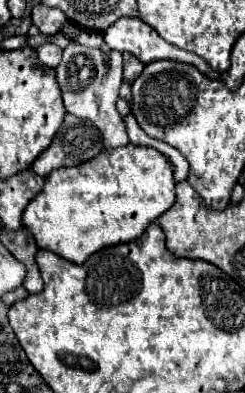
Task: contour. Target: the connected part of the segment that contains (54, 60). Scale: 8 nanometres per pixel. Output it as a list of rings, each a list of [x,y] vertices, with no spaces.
[[[46,43],[38,47],[38,57],[48,67],[58,67],[62,61],[62,49],[56,43]]]

